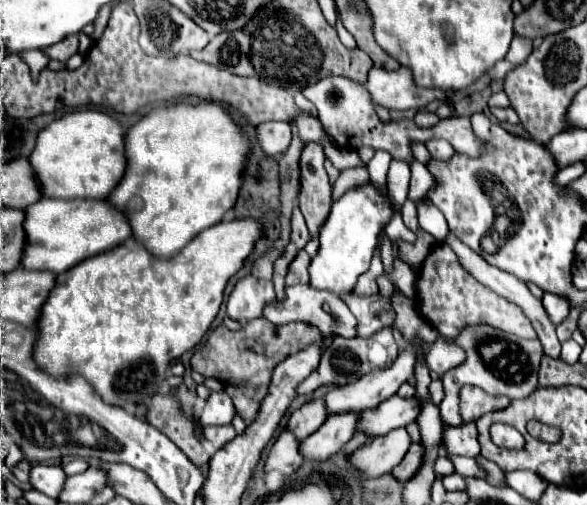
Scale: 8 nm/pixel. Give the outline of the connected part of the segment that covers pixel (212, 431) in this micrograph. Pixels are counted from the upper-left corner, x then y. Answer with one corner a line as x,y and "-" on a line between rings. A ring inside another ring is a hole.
226,424
226,426
212,426
212,428
204,428
204,436
216,446
224,446
226,442
230,442
234,436
236,436
236,430
232,424

